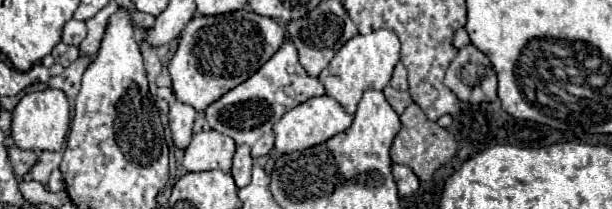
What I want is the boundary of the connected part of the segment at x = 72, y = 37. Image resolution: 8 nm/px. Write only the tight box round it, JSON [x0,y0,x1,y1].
[61,20,87,46]

